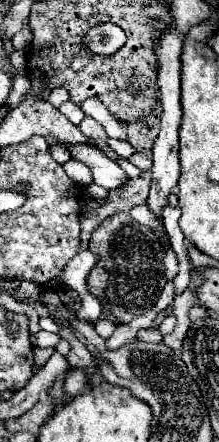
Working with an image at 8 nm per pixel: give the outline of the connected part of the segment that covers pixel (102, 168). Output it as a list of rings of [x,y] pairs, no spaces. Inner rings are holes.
[[[57,142],[59,146],[65,146],[71,154],[73,160],[83,162],[91,172],[93,172],[93,182],[103,186],[105,190],[115,190],[127,182],[127,174],[119,168],[119,164],[111,158],[107,158],[105,152],[101,152],[97,146],[91,144],[63,144]]]

